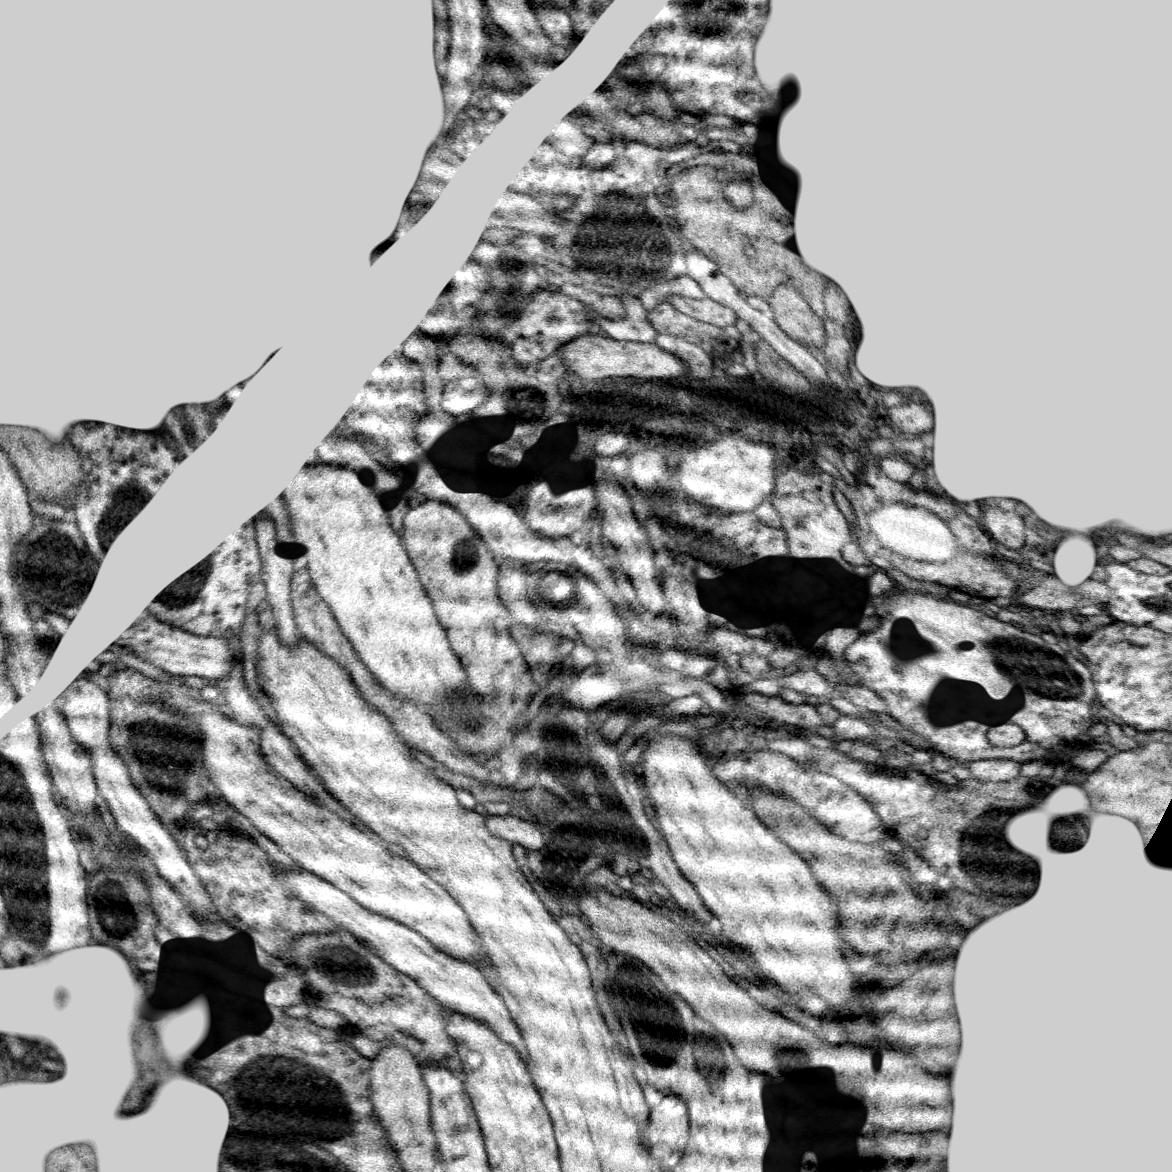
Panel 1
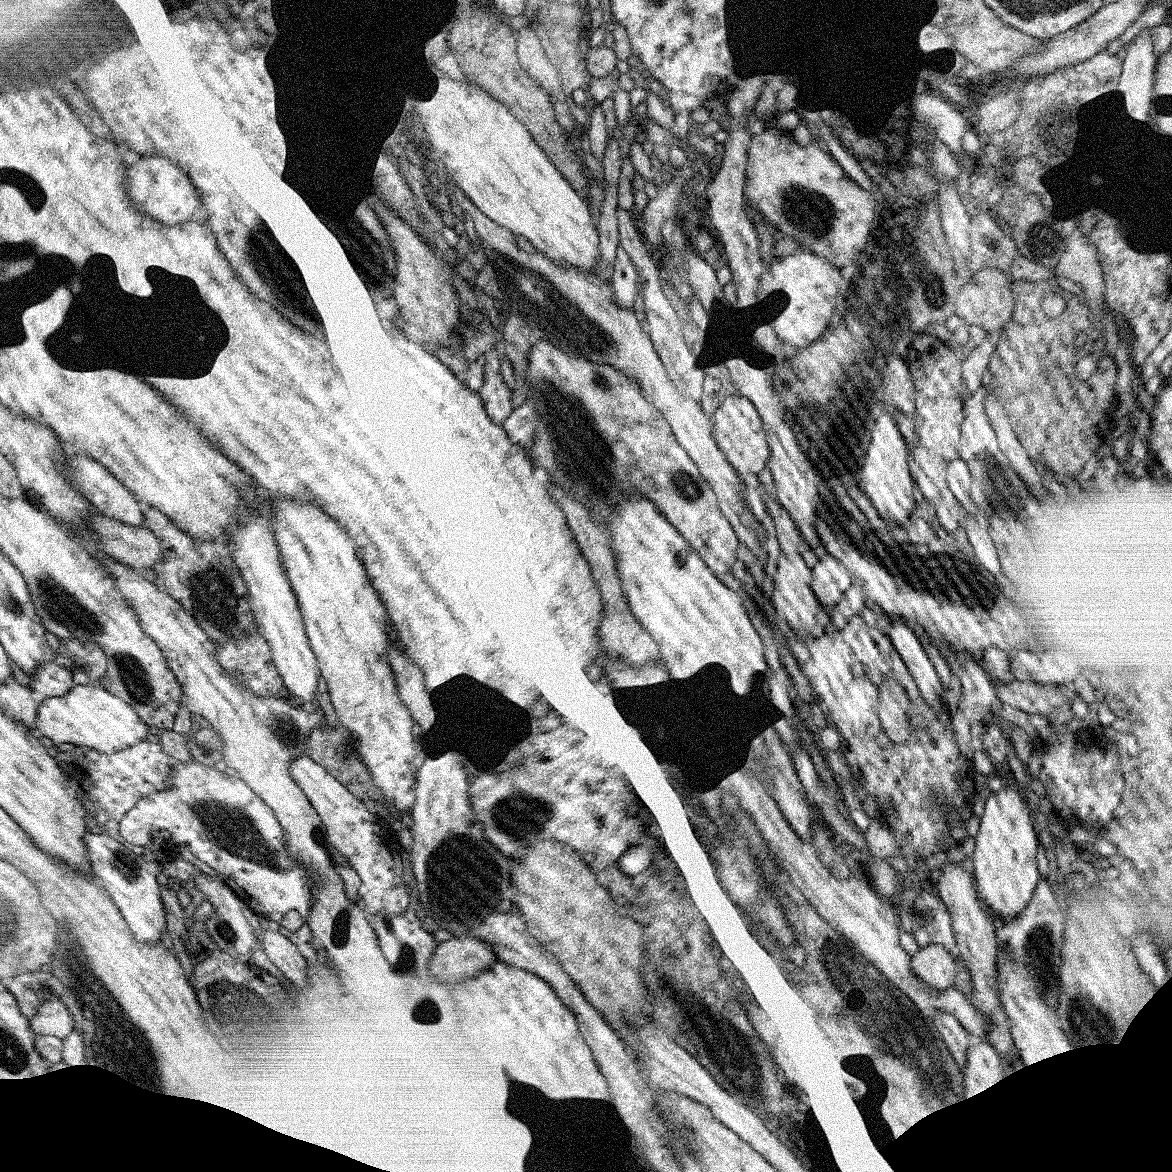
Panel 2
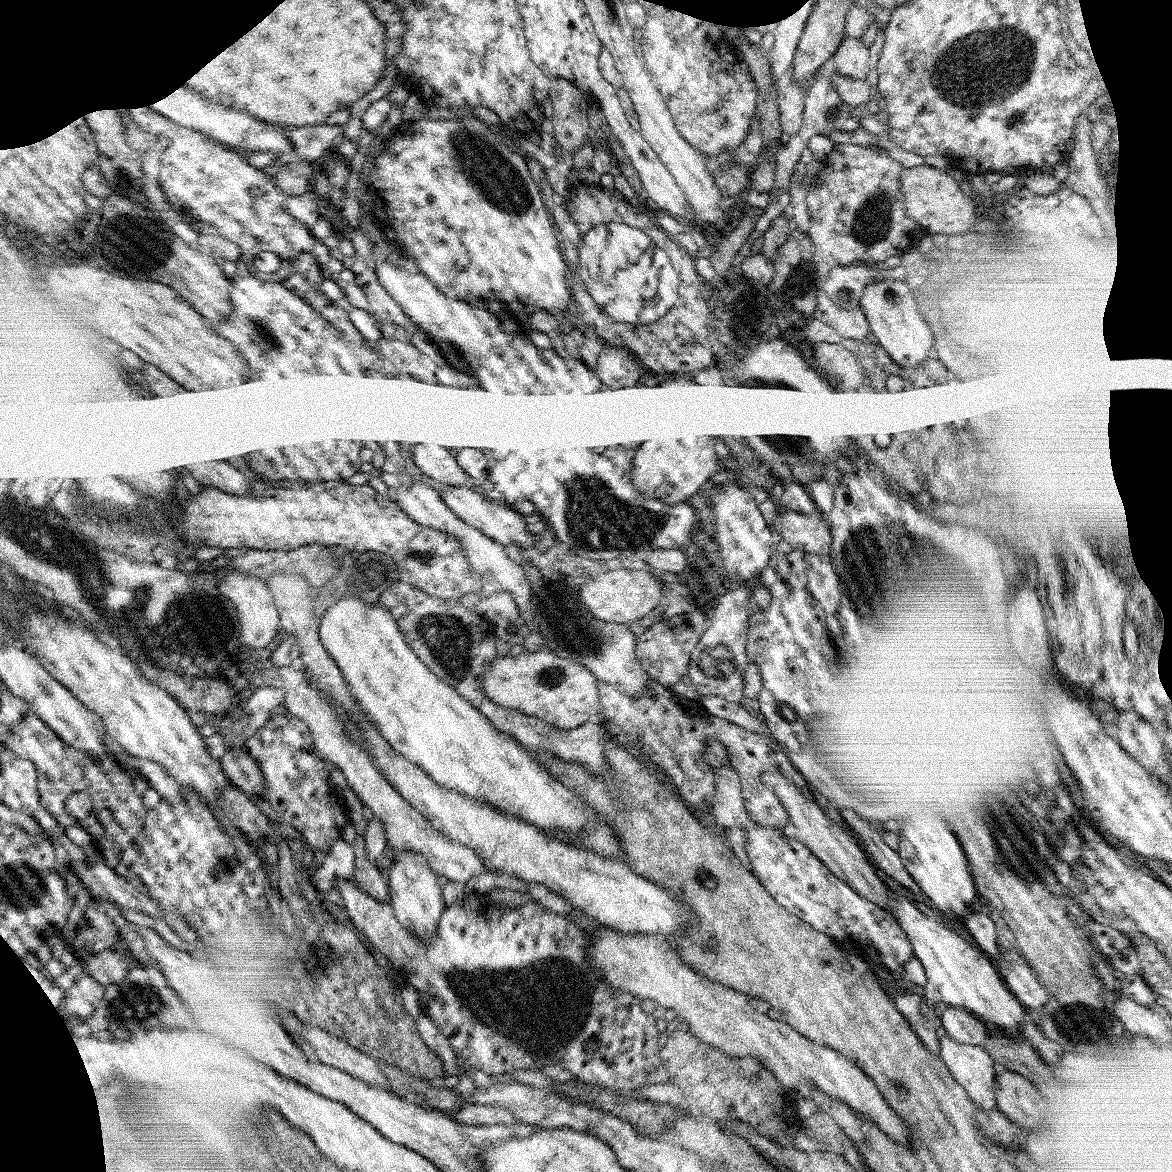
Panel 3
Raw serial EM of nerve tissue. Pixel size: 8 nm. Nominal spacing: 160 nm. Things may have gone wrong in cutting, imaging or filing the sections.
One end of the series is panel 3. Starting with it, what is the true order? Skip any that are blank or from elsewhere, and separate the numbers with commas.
3, 1, 2

